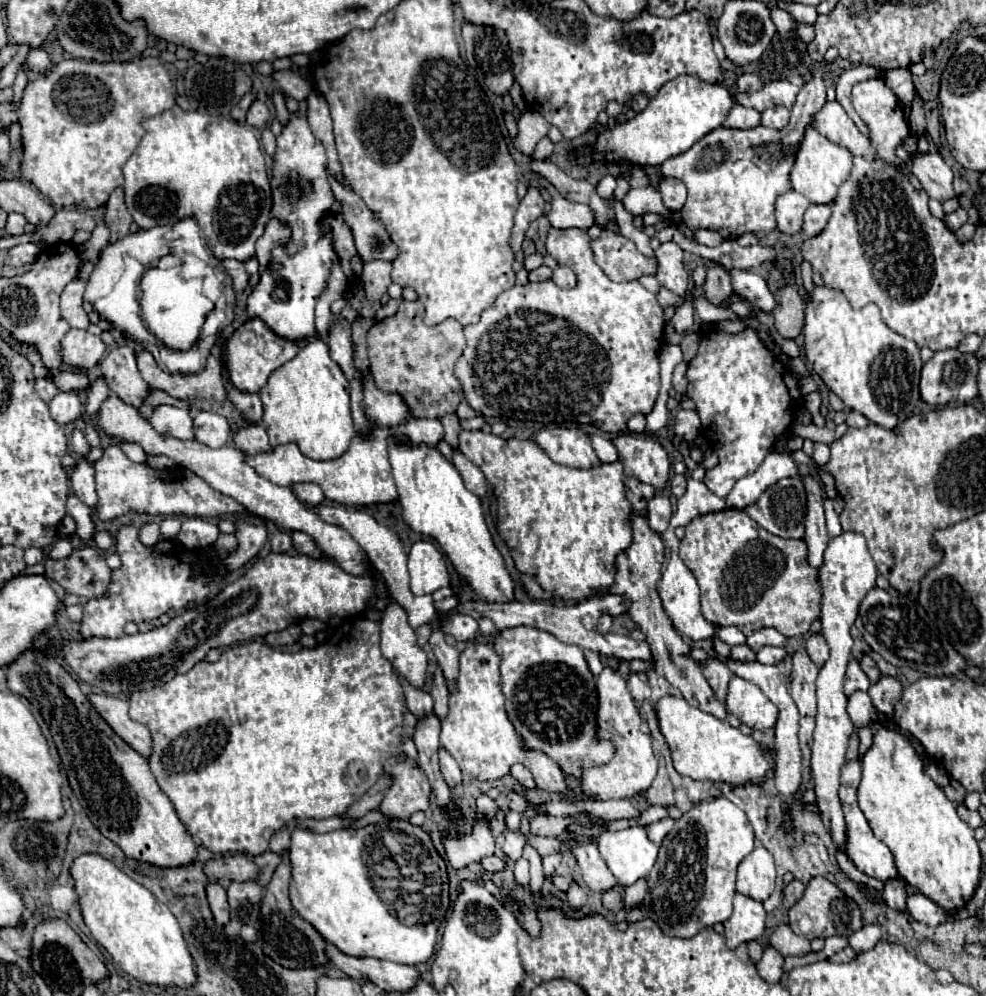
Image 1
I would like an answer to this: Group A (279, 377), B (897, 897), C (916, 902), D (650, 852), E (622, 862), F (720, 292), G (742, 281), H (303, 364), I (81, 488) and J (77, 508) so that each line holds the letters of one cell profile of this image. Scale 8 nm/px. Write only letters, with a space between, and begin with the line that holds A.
A H
B
C
D E
F
G
I
J

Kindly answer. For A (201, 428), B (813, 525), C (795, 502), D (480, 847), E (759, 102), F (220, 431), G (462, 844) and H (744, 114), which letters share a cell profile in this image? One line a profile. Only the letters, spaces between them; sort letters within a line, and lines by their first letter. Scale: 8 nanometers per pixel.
A F
B
C
D G
E
H

